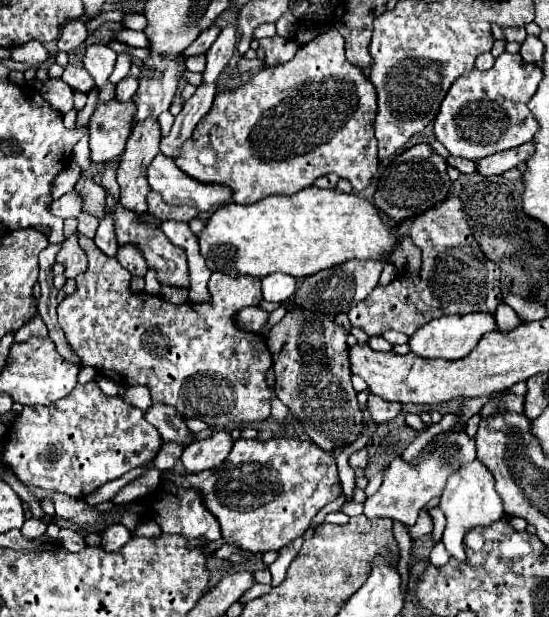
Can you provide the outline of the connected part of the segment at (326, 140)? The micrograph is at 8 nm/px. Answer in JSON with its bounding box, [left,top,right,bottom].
[176,28,378,204]

